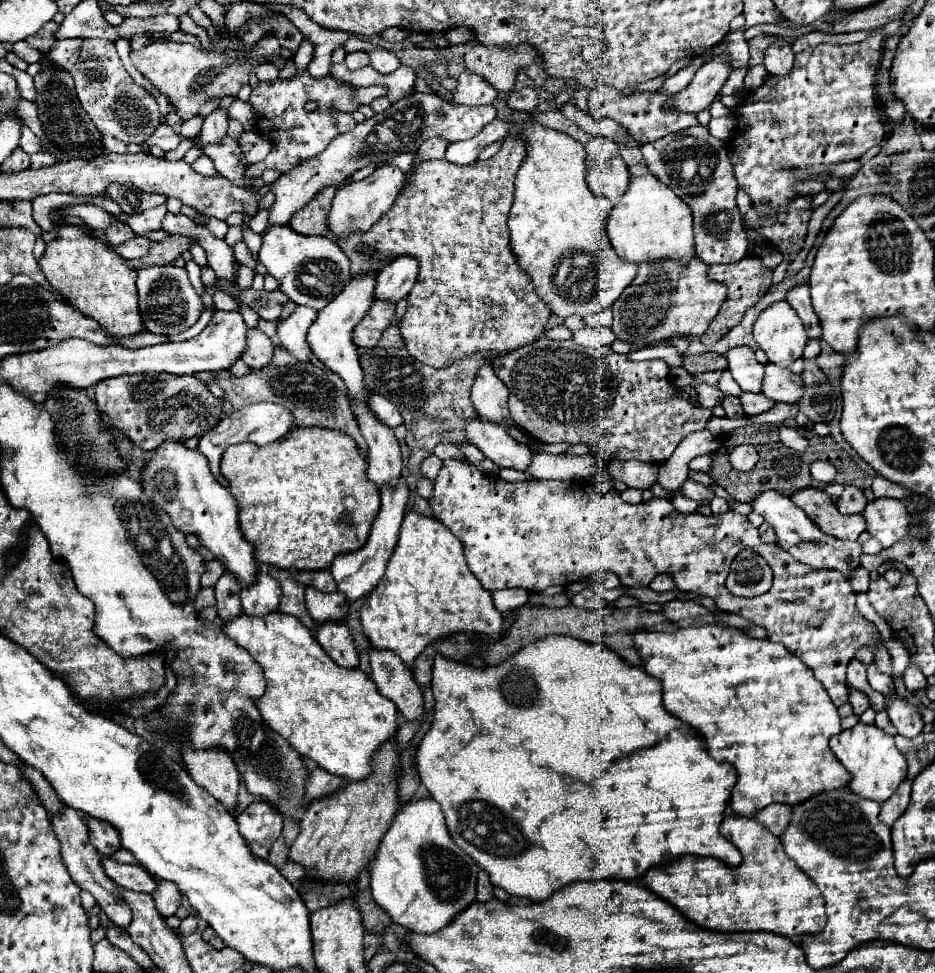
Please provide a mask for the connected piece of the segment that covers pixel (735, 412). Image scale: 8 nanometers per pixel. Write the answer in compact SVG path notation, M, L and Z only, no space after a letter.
M725 396L723 404L721 404L727 412L727 416L735 418L735 416L743 416L743 410L741 410L741 404L739 404L739 398L737 396Z

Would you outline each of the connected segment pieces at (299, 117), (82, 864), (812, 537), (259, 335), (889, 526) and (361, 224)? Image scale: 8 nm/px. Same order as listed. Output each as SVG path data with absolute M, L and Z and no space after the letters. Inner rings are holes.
M307 72L295 74L291 80L277 80L273 84L259 82L259 86L253 90L249 98L249 104L257 112L257 130L261 130L261 134L273 142L273 148L265 160L245 168L247 186L251 186L251 180L255 176L261 176L265 168L289 172L301 160L313 158L319 152L323 152L323 148L339 134L333 120L329 118L329 108L335 106L341 112L357 110L359 102L355 102L353 92L355 88L351 84L343 84L333 76L325 76L317 80L317 78L311 78ZM307 102L315 102L317 110L307 112L305 110Z
M63 806L59 816L51 818L51 824L53 824L53 830L57 834L57 840L61 842L61 856L63 856L63 862L65 862L71 878L83 890L89 890L93 894L93 898L99 902L101 910L111 918L111 922L115 922L119 928L125 930L132 921L131 909L121 900L121 896L117 894L117 886L113 884L113 880L107 878L107 874L103 872L103 866L101 866L101 858L103 856L99 856L99 852L95 852L95 848L91 846L89 832L87 832L87 826L85 826L85 820L81 818L81 814L75 812L73 808Z
M767 490L757 494L749 506L753 508L753 512L761 514L765 518L765 522L769 526L775 528L777 534L777 544L789 552L791 556L795 556L795 560L799 560L801 564L807 564L811 568L831 568L831 570L839 570L841 574L849 574L857 564L859 564L859 556L861 546L859 542L851 542L851 540L839 540L835 536L823 534L803 512L799 506L795 506L791 502L789 496L781 496L781 492L777 490Z
M247 328L247 352L241 356L241 360L249 368L263 368L269 364L273 354L271 340L259 330L259 328Z
M873 498L863 508L867 520L867 532L877 538L883 548L899 542L909 528L909 514L903 500L897 498Z
M381 166L377 168L371 176L359 180L359 182L347 182L341 188L337 188L333 204L331 204L331 212L327 216L327 228L333 236L333 240L341 240L351 236L353 232L367 232L373 224L377 224L377 220L387 214L391 210L391 206L395 204L399 192L405 186L405 174L397 168L397 166Z

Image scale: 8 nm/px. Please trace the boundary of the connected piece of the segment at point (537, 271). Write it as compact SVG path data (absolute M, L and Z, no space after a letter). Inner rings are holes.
M515 110L509 120L517 128L521 140L525 142L527 156L515 174L515 200L509 212L509 232L511 248L517 256L521 268L531 276L539 296L551 306L551 312L567 318L571 314L589 316L603 308L609 308L623 290L633 282L637 274L637 264L627 264L619 260L607 238L607 218L611 202L603 196L595 196L585 180L585 146L571 138L569 134L543 128L529 112ZM577 252L587 252L593 256L593 264L569 264L569 256Z

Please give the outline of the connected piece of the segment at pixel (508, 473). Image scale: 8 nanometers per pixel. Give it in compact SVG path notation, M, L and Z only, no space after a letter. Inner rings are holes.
M503 468L499 470L499 477L501 479L510 481L510 482L522 482L523 480L532 480L535 478L529 478L527 474L523 472L516 471L514 469Z

